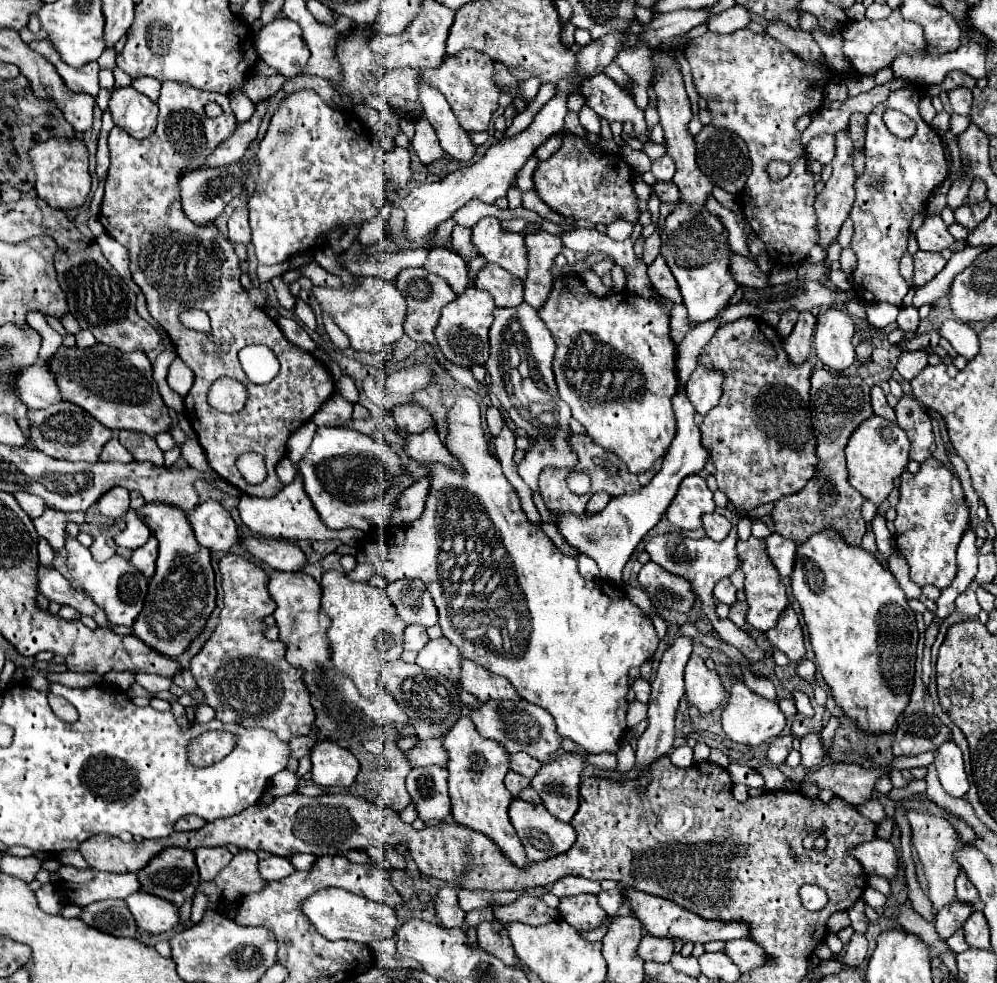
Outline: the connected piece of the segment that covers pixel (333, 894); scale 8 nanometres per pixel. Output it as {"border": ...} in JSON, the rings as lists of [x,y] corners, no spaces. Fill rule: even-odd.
{"border":[[[321,889],[313,893],[313,897],[307,897],[301,901],[301,911],[313,927],[327,939],[349,939],[355,943],[373,943],[377,939],[389,939],[393,937],[397,929],[397,917],[393,907],[381,905],[375,901],[369,901],[359,895],[351,895],[345,889]]]}

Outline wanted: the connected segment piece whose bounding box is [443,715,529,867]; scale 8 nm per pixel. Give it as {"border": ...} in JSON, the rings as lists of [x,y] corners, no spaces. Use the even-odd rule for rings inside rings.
{"border":[[[463,715],[455,723],[455,727],[445,735],[443,747],[447,751],[447,781],[451,793],[453,819],[465,827],[485,833],[515,865],[525,867],[529,861],[507,815],[507,809],[513,801],[511,793],[503,785],[503,779],[509,771],[509,753],[497,741],[487,741],[485,737],[479,737],[475,725],[471,725],[471,717],[467,715]]]}

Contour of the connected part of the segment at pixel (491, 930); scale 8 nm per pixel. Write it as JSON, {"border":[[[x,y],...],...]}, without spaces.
{"border":[[[481,923],[477,927],[477,937],[479,937],[479,947],[485,953],[499,957],[505,965],[519,965],[511,941],[499,923]]]}

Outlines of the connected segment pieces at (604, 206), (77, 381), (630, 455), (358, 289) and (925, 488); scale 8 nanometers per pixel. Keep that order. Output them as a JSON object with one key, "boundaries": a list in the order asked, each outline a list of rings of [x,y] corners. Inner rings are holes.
{"boundaries":[[[[565,135],[563,147],[557,153],[553,153],[547,161],[539,163],[533,181],[541,201],[545,201],[555,213],[563,217],[587,219],[595,225],[609,225],[617,219],[627,219],[635,223],[639,217],[629,177],[631,167],[625,163],[621,155],[595,155],[583,139],[575,135]]],[[[95,343],[89,349],[61,345],[47,361],[47,367],[59,385],[63,401],[79,405],[109,429],[131,429],[147,433],[149,437],[169,429],[169,409],[159,395],[151,363],[145,353],[123,353],[103,343]]],[[[571,273],[571,275],[565,275],[565,277],[559,277],[553,281],[553,289],[549,293],[549,299],[545,301],[545,305],[539,309],[539,317],[541,321],[547,325],[547,329],[551,331],[553,339],[555,339],[555,345],[557,345],[557,351],[555,351],[555,357],[553,357],[553,373],[555,373],[555,383],[557,383],[557,389],[559,389],[559,395],[561,399],[571,407],[571,413],[573,413],[573,419],[577,419],[587,435],[601,447],[609,449],[611,453],[615,453],[627,467],[627,471],[631,475],[641,475],[641,473],[647,473],[653,469],[653,463],[657,459],[661,459],[665,453],[667,453],[667,447],[671,445],[673,437],[675,437],[675,413],[673,413],[673,395],[677,393],[677,367],[675,367],[675,343],[671,341],[669,337],[669,311],[671,311],[673,303],[669,299],[663,299],[659,297],[659,301],[655,299],[645,299],[645,297],[639,297],[631,291],[621,291],[621,293],[611,293],[609,297],[593,297],[587,287],[583,285],[583,281],[577,277],[577,273]]],[[[331,248],[316,252],[314,258],[319,265],[341,279],[341,287],[313,287],[313,297],[319,301],[321,311],[327,313],[335,321],[335,325],[349,337],[355,351],[379,353],[383,347],[389,347],[401,339],[407,309],[405,299],[393,281],[381,277],[355,277],[340,266]]],[[[929,457],[921,463],[919,473],[903,473],[899,491],[901,497],[897,503],[895,519],[895,545],[909,565],[911,581],[919,587],[947,587],[957,573],[957,543],[965,527],[969,525],[969,509],[963,497],[959,477],[945,469],[935,457]]]]}

